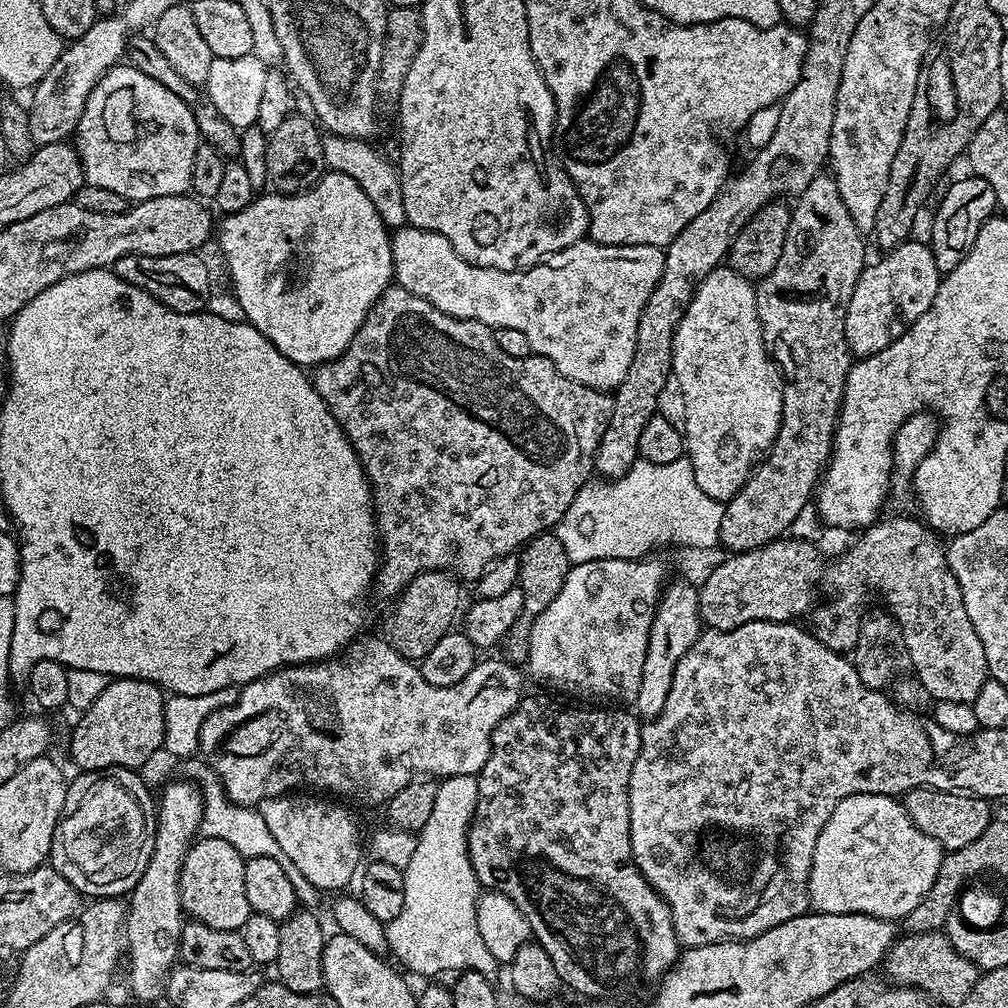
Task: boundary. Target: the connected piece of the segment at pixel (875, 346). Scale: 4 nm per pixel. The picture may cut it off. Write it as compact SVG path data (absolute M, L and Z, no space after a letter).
M909 238L903 244L885 251L881 260L869 263L854 286L854 298L850 298L848 313L844 319L844 329L848 346L856 358L873 356L890 342L894 342L912 325L934 302L942 274L934 262L934 254L927 243L917 238Z

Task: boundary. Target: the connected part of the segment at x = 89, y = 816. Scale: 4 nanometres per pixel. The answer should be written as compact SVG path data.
M99 768L96 772L81 771L80 776L71 777L68 789L66 790L66 802L56 826L56 839L52 841L53 853L60 852L61 864L58 864L58 870L70 886L74 886L80 891L81 897L84 898L124 898L133 892L139 879L142 878L143 871L150 862L151 854L155 850L155 832L157 819L157 801L148 793L148 788L144 785L144 780L140 777L139 771L131 768Z

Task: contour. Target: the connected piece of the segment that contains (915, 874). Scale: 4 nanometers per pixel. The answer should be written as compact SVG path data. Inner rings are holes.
M854 794L834 806L834 814L822 826L814 846L814 858L808 875L808 903L811 911L826 914L870 914L896 922L910 914L934 886L945 849L930 834L922 834L908 816L903 803L895 796Z

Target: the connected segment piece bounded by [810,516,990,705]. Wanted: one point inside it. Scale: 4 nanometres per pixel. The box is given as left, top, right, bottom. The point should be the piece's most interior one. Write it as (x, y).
(903, 561)

